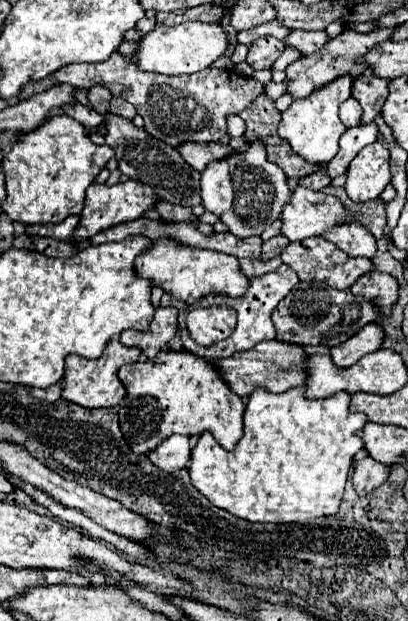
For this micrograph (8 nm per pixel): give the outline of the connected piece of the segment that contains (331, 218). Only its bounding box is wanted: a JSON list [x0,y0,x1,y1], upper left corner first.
[281,186,359,240]

